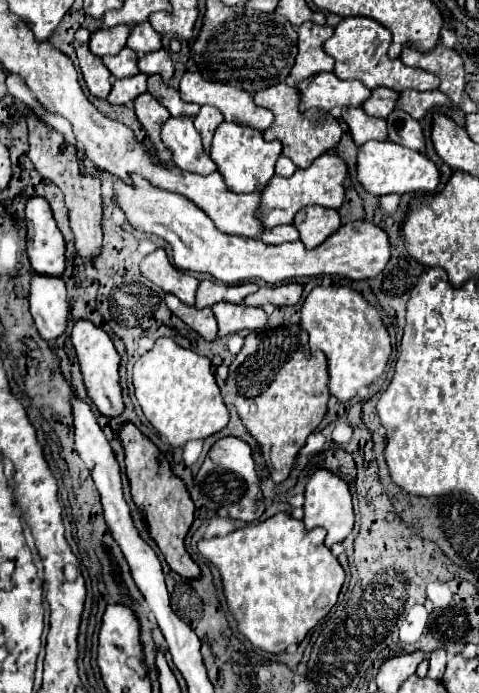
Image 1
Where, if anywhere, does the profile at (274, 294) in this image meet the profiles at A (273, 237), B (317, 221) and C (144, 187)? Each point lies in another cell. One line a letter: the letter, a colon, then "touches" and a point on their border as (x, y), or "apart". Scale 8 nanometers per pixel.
A: apart
B: apart
C: touches (271, 284)

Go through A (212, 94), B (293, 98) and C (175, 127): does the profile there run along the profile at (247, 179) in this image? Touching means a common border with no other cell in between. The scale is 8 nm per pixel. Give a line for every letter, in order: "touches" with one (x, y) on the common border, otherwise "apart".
A: touches (244, 125)
B: touches (272, 140)
C: touches (213, 161)

